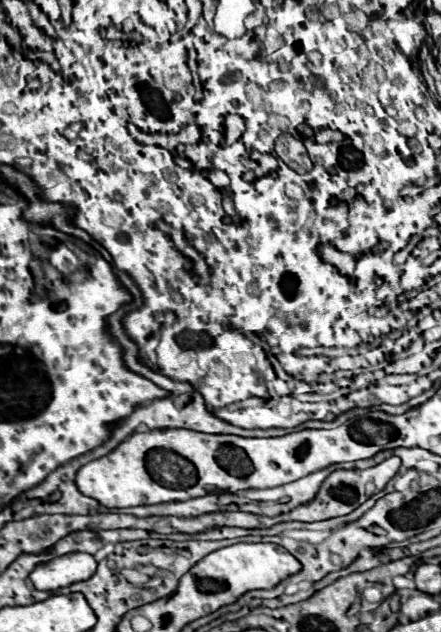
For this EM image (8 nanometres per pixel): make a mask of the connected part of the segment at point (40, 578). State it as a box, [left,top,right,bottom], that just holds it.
[30,552,98,590]

